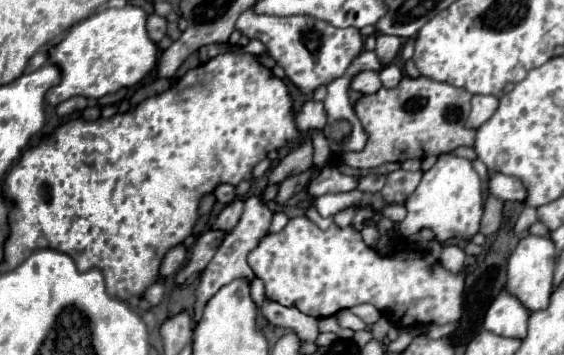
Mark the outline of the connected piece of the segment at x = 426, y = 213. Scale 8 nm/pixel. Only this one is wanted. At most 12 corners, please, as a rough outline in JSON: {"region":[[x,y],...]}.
{"region":[[441,154],[405,202],[403,236],[471,240],[483,216],[471,160]]}

